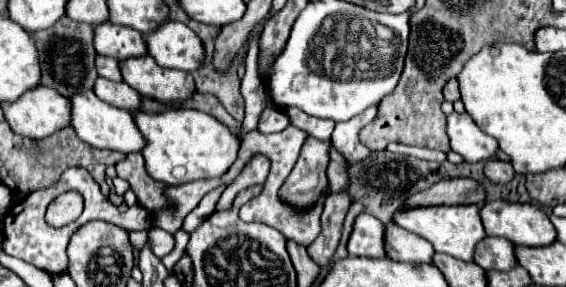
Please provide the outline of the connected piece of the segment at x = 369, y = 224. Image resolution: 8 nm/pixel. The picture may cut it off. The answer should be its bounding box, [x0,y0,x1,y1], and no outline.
[348,214,386,258]

